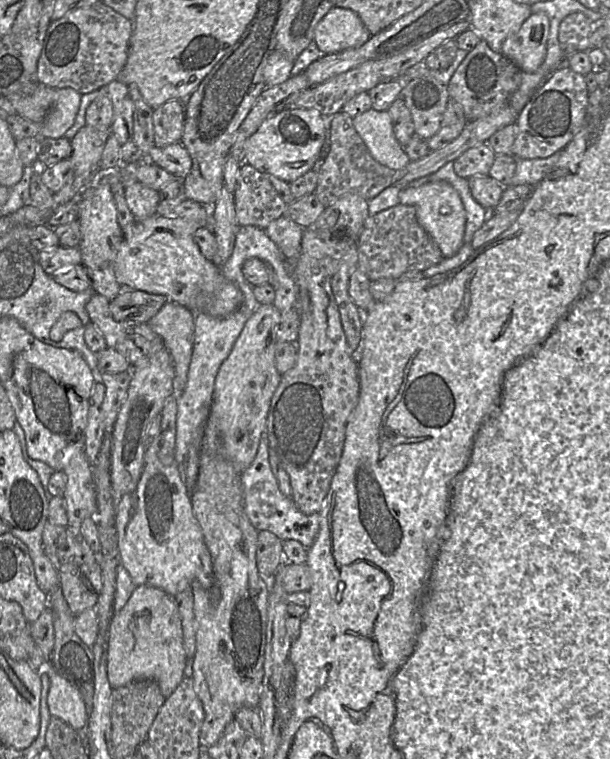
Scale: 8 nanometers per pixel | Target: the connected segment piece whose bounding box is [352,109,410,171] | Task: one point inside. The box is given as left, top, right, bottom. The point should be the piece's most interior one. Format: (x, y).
(375, 128)

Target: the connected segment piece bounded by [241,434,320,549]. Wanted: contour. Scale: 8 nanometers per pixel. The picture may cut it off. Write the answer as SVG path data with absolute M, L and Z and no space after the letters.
M264 434L253 462L241 473L241 484L244 511L257 531L267 530L282 541L295 540L308 549L313 545L320 527L319 514L304 514L297 508L292 498L281 492L269 463L269 440Z

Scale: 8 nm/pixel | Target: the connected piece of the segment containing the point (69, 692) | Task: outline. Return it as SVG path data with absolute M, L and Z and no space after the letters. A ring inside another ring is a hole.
M44 660L38 673L49 676L47 704L50 714L74 729L81 730L87 722L87 710L77 687L62 677L49 660Z

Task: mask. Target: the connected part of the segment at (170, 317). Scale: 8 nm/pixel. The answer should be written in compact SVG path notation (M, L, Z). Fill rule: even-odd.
M172 301L149 320L152 330L163 339L174 366L173 397L179 400L186 386L193 352L196 313Z

